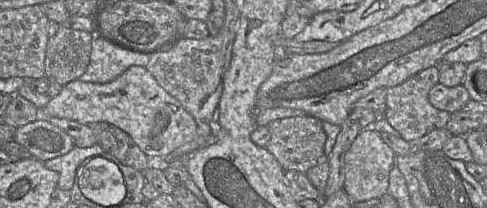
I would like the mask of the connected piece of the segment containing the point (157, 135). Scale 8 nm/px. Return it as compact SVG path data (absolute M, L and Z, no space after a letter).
M131 66L116 79L100 84L73 80L64 85L61 92L50 99L41 110L48 117L58 117L90 125L96 122L107 122L125 131L153 161L165 160L180 146L196 138L197 124L193 116L182 106L180 101L169 94L158 83L156 78L142 66Z

